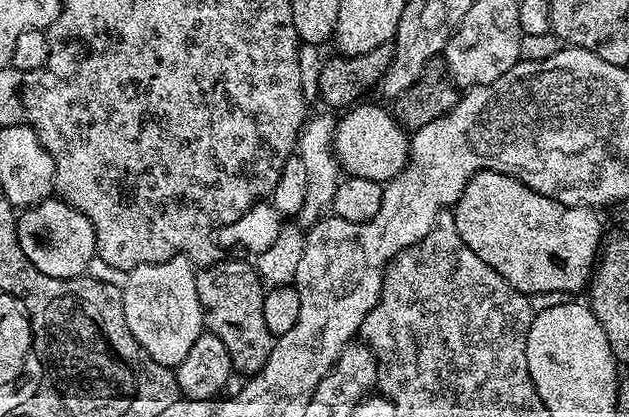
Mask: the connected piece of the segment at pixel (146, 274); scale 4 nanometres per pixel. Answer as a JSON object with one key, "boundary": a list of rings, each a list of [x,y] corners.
{"boundary":[[[174,255],[159,263],[149,263],[135,267],[126,276],[126,285],[122,288],[122,304],[124,305],[124,321],[128,321],[128,329],[132,337],[160,365],[177,369],[180,361],[188,357],[188,349],[196,345],[196,337],[204,334],[200,297],[196,297],[196,267],[185,255]]]}

